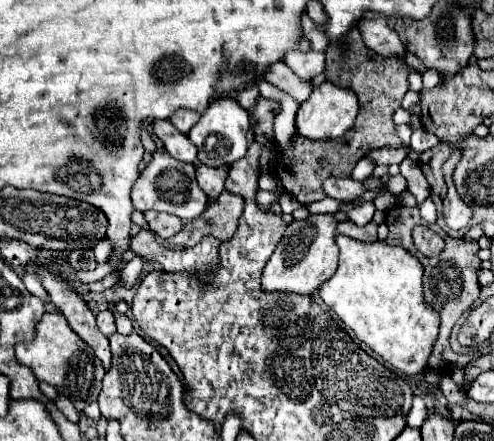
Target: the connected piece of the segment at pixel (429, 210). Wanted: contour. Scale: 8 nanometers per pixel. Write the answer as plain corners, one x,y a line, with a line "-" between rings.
430,197
420,205
420,215
422,215
422,221
424,223
434,223
436,221
436,207
430,201

